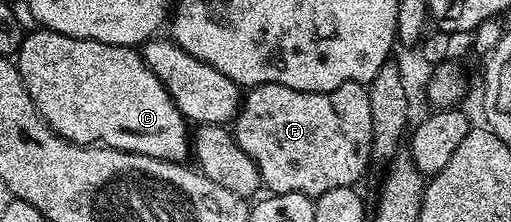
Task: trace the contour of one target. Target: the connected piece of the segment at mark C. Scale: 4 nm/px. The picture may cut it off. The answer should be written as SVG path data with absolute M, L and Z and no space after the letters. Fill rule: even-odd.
M46 29L28 30L19 47L17 66L29 97L33 97L39 116L70 143L112 147L118 151L157 157L170 163L183 163L193 147L189 121L169 97L165 85L157 81L142 54L133 47L105 45L92 39L65 37Z

